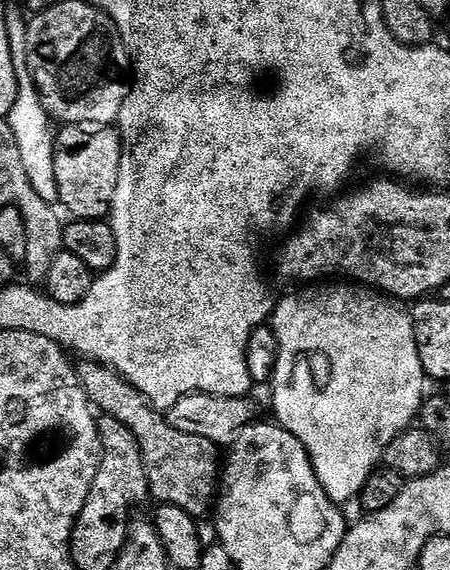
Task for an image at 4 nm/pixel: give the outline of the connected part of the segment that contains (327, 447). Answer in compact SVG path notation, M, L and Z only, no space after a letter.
M320 282L315 286L304 286L301 292L296 292L293 296L279 297L274 311L270 317L270 326L278 338L278 362L270 381L272 388L272 412L275 423L279 424L306 450L306 454L312 463L314 474L318 478L320 485L326 490L326 494L338 506L344 506L347 500L355 501L359 497L362 486L366 486L366 478L381 467L384 451L398 438L407 428L413 427L414 421L419 417L420 406L426 399L424 384L426 377L422 358L418 358L418 342L414 338L414 326L412 325L411 311L401 301L385 296L382 292L377 292L370 288L365 288L355 282Z

